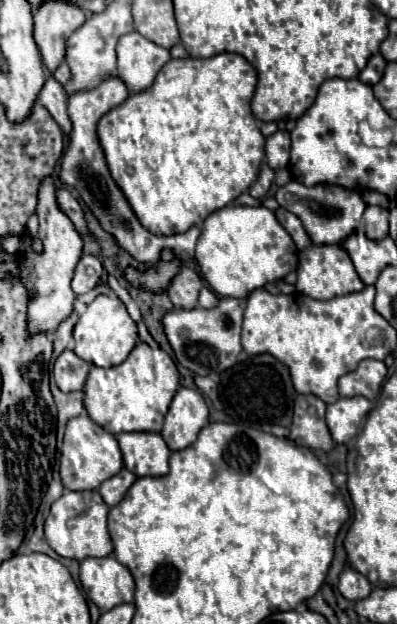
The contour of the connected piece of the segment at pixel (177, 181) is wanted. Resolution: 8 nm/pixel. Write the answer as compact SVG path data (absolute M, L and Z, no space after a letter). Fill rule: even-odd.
M216 54L212 58L182 58L182 60L168 60L162 70L158 72L154 84L138 94L132 94L124 104L120 104L116 110L110 110L98 124L98 138L100 144L104 148L108 166L112 170L112 178L116 178L116 184L124 190L132 210L136 210L136 216L140 218L140 222L144 222L144 226L148 226L148 230L152 230L152 234L162 234L162 236L172 236L172 234L182 234L186 230L190 230L192 226L200 226L204 222L204 218L208 214L212 214L214 210L220 210L224 206L228 206L230 202L234 202L242 192L246 192L252 182L258 178L258 170L260 164L264 160L264 142L266 138L262 136L260 128L256 126L256 118L250 112L250 98L254 94L256 88L256 70L254 66L240 54Z

